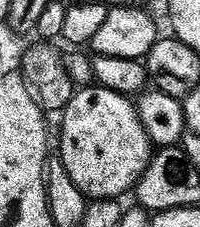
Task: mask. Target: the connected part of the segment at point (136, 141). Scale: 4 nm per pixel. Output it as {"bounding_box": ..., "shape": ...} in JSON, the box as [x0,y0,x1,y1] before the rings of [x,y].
{"bounding_box":[59,84,153,199],"shape":[[[90,84],[84,88],[76,89],[75,95],[69,104],[62,110],[63,131],[59,134],[59,154],[64,168],[69,172],[73,184],[88,199],[100,198],[122,199],[123,193],[134,191],[139,185],[139,178],[147,170],[148,163],[153,157],[153,143],[151,137],[145,132],[143,118],[137,109],[136,103],[130,97],[107,90],[98,84]]]}

